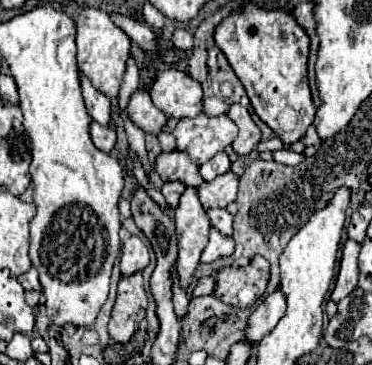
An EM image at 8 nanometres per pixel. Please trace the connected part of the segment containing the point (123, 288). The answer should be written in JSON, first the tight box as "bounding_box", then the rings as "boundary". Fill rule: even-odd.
{"bounding_box":[108,272,148,344],"boundary":[[[138,272],[132,276],[124,276],[118,282],[118,296],[108,324],[108,334],[116,342],[126,344],[138,330],[138,324],[144,320],[146,308],[148,308],[148,296],[144,290],[142,274]]]}

